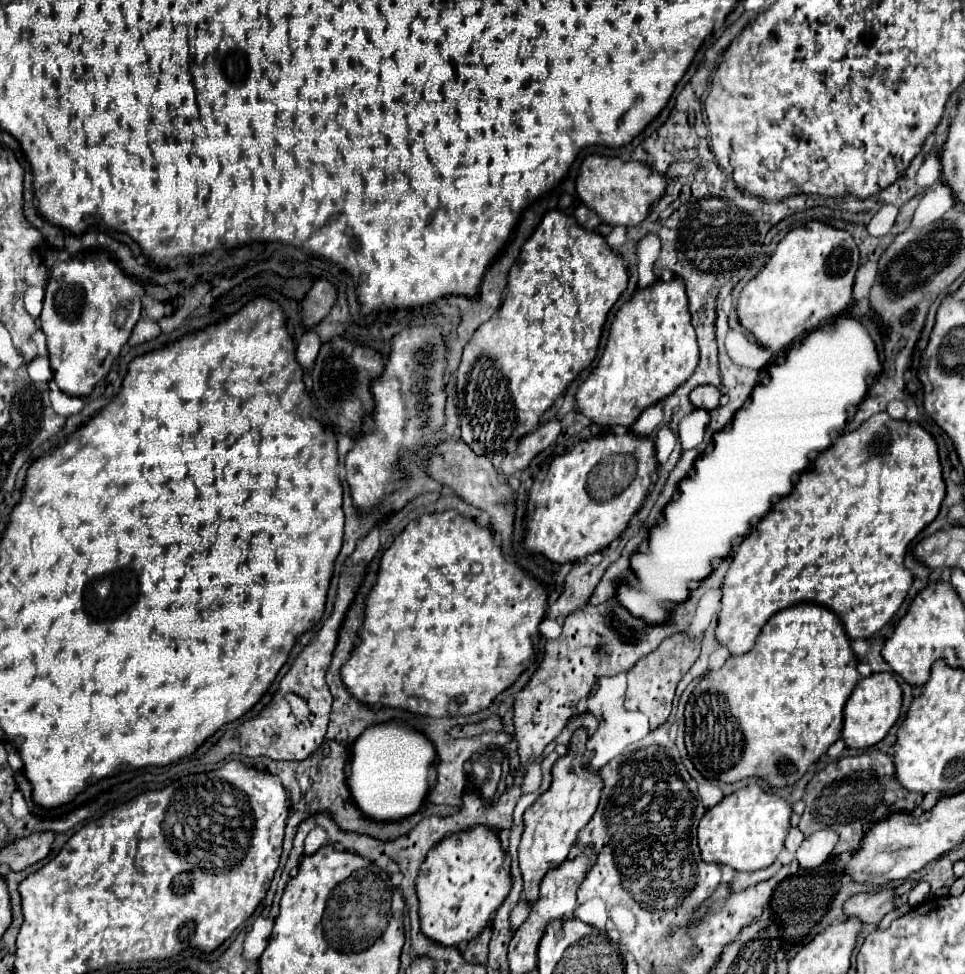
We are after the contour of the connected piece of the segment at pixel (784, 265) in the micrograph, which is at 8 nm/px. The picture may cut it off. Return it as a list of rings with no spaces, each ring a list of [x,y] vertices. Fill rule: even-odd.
[[[808,222],[806,226],[790,230],[780,244],[776,246],[776,252],[764,266],[764,270],[752,278],[740,292],[738,298],[738,322],[754,334],[756,342],[770,352],[780,352],[788,348],[792,342],[800,340],[820,324],[840,316],[850,306],[852,296],[852,284],[854,274],[858,270],[858,248],[854,238],[846,230],[836,230],[832,226],[826,226],[822,222]]]

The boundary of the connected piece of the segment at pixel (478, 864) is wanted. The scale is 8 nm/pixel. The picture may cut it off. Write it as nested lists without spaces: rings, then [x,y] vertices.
[[[484,826],[464,830],[436,844],[416,878],[422,934],[440,946],[460,946],[476,938],[510,892],[512,882],[510,874],[504,872],[504,858],[506,852],[500,846],[498,832]]]

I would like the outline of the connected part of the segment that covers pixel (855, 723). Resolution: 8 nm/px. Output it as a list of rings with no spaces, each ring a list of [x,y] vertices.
[[[880,672],[872,674],[868,678],[862,678],[856,688],[852,690],[846,706],[844,706],[844,728],[842,728],[842,740],[848,748],[868,748],[878,744],[888,730],[896,724],[900,716],[902,706],[902,690],[892,674]]]

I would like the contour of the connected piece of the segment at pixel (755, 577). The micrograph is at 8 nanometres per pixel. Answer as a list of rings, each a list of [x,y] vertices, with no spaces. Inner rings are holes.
[[[880,412],[880,414],[874,414],[872,418],[868,418],[854,432],[842,434],[828,450],[824,450],[814,460],[814,464],[800,476],[800,480],[794,486],[794,490],[788,496],[784,496],[760,520],[760,524],[742,540],[742,544],[734,552],[732,564],[730,564],[730,568],[726,572],[726,578],[724,578],[724,584],[722,584],[722,608],[720,608],[720,614],[718,614],[716,640],[722,646],[726,646],[732,656],[746,654],[754,646],[754,642],[756,642],[762,626],[768,622],[768,618],[772,614],[776,614],[776,612],[780,612],[780,610],[784,610],[788,606],[800,604],[800,602],[812,602],[812,604],[826,606],[828,610],[832,610],[840,618],[840,622],[844,624],[844,630],[850,636],[850,640],[858,640],[858,638],[864,638],[866,640],[866,638],[870,638],[874,632],[878,632],[896,614],[896,610],[904,602],[904,596],[908,594],[908,588],[912,586],[912,580],[914,580],[912,574],[904,568],[904,556],[906,556],[908,544],[938,516],[940,504],[944,500],[944,492],[946,492],[946,486],[944,486],[944,480],[942,480],[942,468],[940,468],[940,460],[938,460],[936,442],[916,422],[892,420],[886,412]]]

